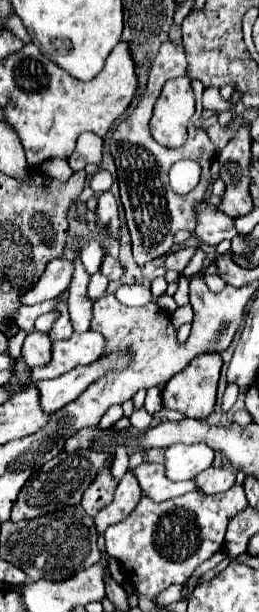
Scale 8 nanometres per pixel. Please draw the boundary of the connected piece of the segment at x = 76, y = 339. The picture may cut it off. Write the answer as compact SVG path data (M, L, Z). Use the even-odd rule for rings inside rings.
M95 331L73 333L69 339L53 341L51 361L43 367L33 367L31 381L35 383L41 379L53 379L63 375L65 371L71 371L77 365L89 365L97 361L103 347L105 347L105 339Z

